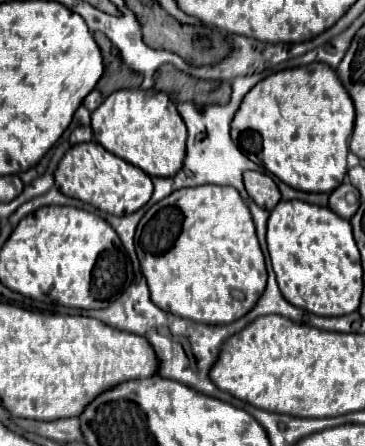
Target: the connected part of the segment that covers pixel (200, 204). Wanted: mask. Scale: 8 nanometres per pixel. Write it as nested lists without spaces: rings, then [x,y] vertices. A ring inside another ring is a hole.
[[[199,185],[177,189],[169,197],[155,203],[143,215],[137,225],[135,247],[151,291],[151,301],[163,311],[197,323],[223,325],[239,319],[243,313],[251,311],[267,283],[265,257],[255,235],[255,225],[247,205],[243,203],[235,187]]]

